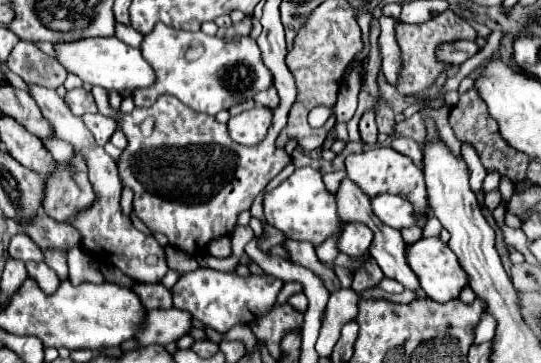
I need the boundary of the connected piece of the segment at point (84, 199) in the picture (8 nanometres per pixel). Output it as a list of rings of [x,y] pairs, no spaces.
[[[75,160],[75,166],[61,166],[53,176],[47,178],[47,190],[43,208],[45,212],[59,220],[71,222],[79,210],[87,210],[95,202],[95,190],[87,180],[87,166],[83,160]]]

